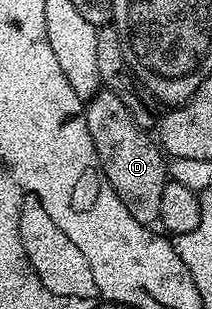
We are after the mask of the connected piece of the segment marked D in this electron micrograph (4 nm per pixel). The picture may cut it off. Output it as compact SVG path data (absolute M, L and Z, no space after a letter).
M99 91L85 102L84 112L96 155L108 183L112 183L112 191L120 195L120 203L128 207L136 223L153 226L160 215L160 199L164 199L168 180L167 162L157 140L135 123L128 107L115 93Z

